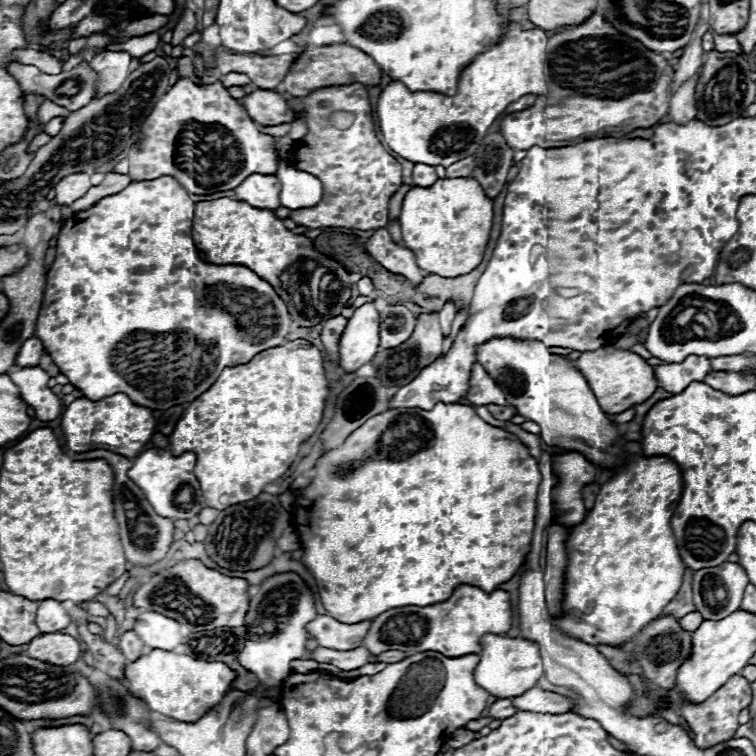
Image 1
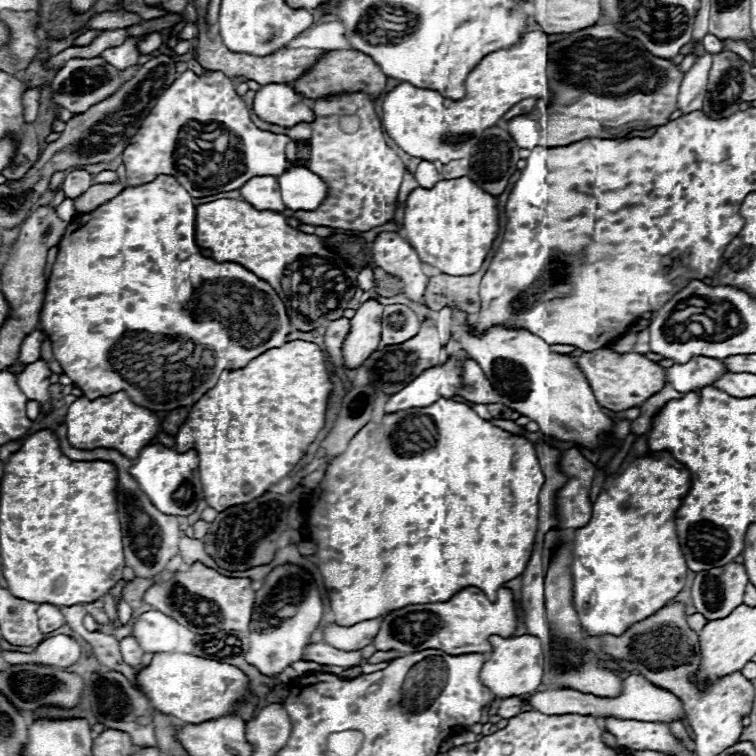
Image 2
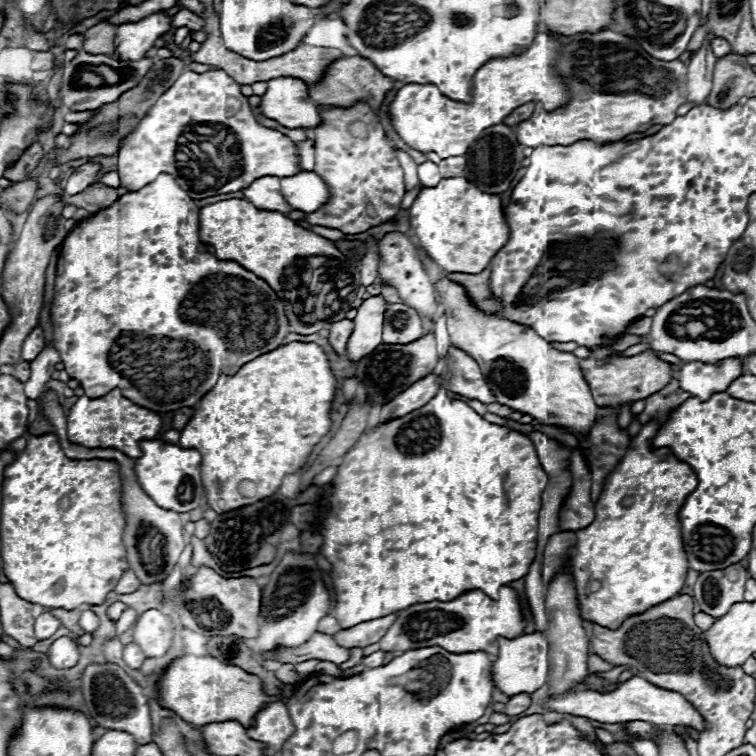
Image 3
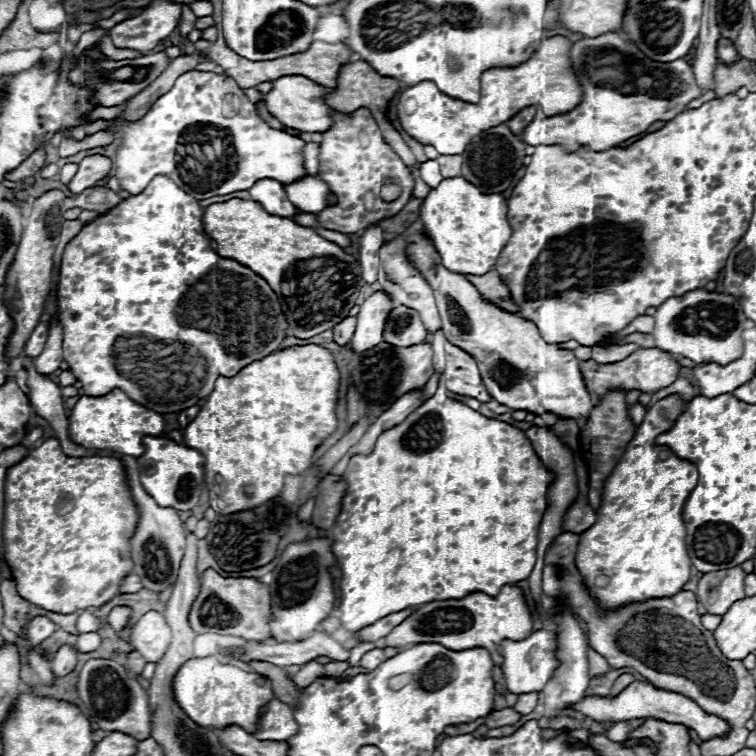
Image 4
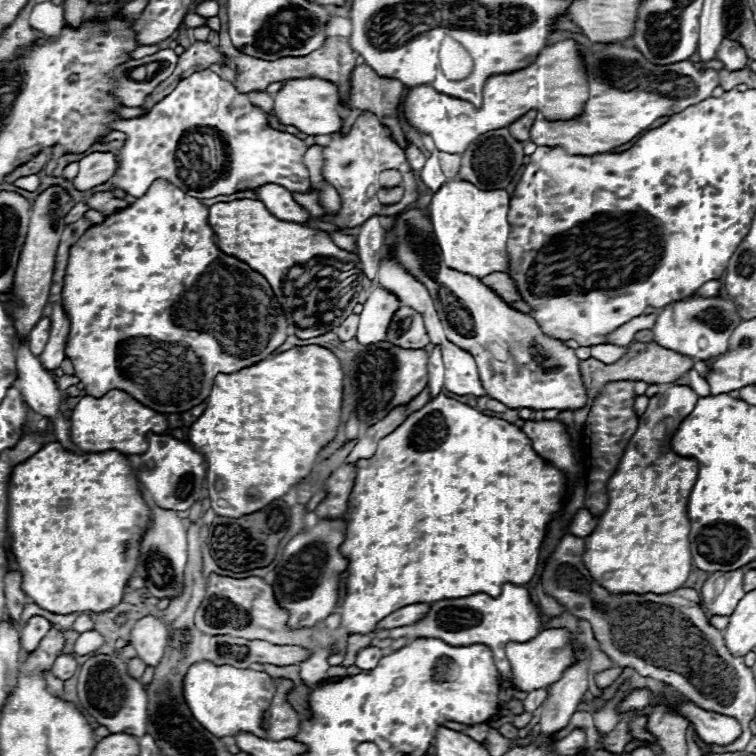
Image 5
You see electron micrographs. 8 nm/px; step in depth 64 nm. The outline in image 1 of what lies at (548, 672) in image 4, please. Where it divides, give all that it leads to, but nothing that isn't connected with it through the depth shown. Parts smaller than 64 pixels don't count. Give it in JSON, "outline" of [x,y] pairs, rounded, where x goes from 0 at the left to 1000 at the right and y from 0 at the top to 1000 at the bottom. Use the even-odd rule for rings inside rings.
{"outline":[[[659,839],[638,841],[638,862],[635,878],[630,881],[630,905],[646,913],[651,921],[688,921],[696,913],[706,910],[717,894],[717,870],[709,849],[696,844],[672,844]]]}

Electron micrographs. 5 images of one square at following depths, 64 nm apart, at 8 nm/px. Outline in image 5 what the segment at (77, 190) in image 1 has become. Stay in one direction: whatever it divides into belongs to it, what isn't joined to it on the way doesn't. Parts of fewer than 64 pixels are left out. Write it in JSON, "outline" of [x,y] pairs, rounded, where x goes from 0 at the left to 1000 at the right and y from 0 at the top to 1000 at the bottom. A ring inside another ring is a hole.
{"outline":[[[124,201],[106,212],[106,228],[98,235],[98,246],[111,254],[143,241],[156,225],[156,209],[148,201]]]}

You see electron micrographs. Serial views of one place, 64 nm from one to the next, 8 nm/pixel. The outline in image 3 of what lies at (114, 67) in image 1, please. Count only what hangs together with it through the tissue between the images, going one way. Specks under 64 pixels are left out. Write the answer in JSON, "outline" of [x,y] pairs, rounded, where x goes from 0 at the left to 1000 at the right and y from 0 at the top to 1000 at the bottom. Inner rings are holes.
{"outline":[[[217,13],[204,16],[185,29],[159,32],[151,48],[153,79],[185,79],[193,74],[204,56],[228,37],[228,21]]]}

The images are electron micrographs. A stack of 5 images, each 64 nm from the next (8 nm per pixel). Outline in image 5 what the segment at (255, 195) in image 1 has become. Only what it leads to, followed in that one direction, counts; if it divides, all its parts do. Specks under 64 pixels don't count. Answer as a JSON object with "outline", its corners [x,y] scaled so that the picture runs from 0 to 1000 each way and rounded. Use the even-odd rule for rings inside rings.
{"outline":[[[349,243],[344,249],[336,251],[341,257],[341,265],[347,265],[354,275],[357,283],[362,283],[370,291],[381,291],[381,294],[394,294],[394,296],[405,296],[410,288],[410,280],[405,275],[399,275],[389,262],[386,254],[378,251],[376,246],[368,243]]]}

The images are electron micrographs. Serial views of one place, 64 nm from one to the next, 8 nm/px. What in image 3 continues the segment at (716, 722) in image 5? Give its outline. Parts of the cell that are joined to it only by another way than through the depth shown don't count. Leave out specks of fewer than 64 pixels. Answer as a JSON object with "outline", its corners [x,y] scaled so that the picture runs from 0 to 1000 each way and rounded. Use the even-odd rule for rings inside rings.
{"outline":[[[839,894],[823,907],[817,907],[812,915],[794,918],[783,913],[767,913],[757,915],[751,921],[738,921],[728,923],[720,929],[720,937],[728,942],[741,942],[741,944],[759,944],[759,947],[772,947],[780,952],[788,952],[794,958],[815,958],[815,955],[836,955],[836,952],[849,952],[860,955],[868,960],[915,960],[923,968],[934,963],[934,952],[926,947],[926,942],[897,915],[868,910],[857,899]]]}

